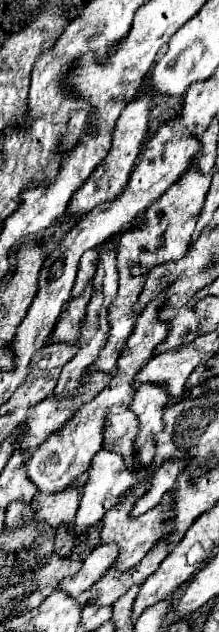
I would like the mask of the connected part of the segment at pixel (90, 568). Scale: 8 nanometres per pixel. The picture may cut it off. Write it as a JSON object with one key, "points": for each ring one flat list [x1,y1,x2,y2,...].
{"points":[[116,544,98,546,84,560,80,572,76,576,72,576,72,578,64,578,64,582,60,582,60,586,58,586,58,590,64,590,66,594,72,594,72,598,78,598,98,578,102,578,102,574,110,568,110,564,116,560,116,556,118,556,118,546]]}

